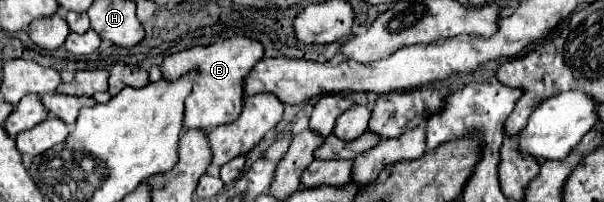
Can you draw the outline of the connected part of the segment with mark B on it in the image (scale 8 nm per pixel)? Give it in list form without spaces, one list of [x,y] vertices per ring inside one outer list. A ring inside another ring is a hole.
[[[237,35],[231,39],[219,39],[211,45],[197,45],[179,53],[169,55],[161,63],[163,79],[177,79],[187,73],[191,67],[199,67],[199,75],[191,95],[187,97],[185,107],[185,127],[187,129],[213,129],[223,123],[231,123],[239,117],[243,109],[243,95],[245,95],[245,79],[247,73],[263,59],[265,49],[263,43],[245,35]]]

